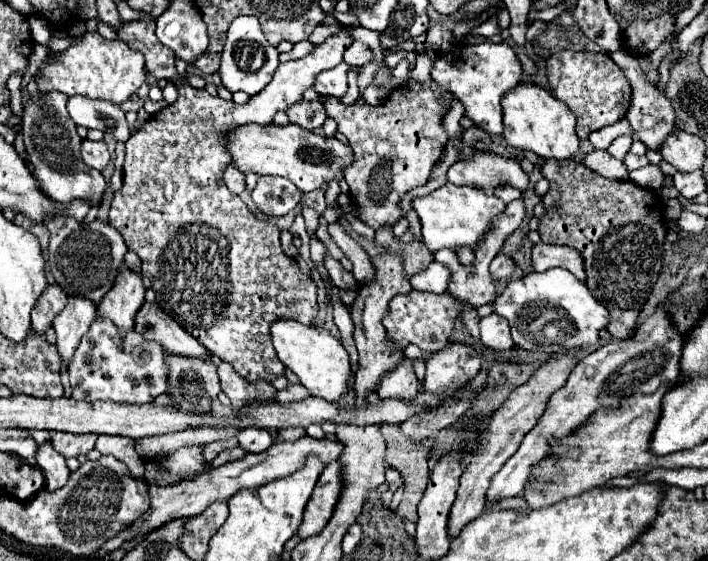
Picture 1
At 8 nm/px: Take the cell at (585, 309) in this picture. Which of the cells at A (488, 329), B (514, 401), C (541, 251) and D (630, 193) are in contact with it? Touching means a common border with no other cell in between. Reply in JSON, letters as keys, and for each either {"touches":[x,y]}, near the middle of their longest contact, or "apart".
{"A":{"touches":[508,324]},"B":{"touches":[565,350]},"C":{"touches":[563,269]},"D":{"touches":[599,303]}}

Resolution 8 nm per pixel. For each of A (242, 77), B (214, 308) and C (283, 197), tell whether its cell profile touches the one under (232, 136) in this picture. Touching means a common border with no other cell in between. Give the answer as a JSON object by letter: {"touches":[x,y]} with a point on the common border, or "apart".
{"A":"apart","B":{"touches":[238,127]},"C":{"touches":[286,178]}}

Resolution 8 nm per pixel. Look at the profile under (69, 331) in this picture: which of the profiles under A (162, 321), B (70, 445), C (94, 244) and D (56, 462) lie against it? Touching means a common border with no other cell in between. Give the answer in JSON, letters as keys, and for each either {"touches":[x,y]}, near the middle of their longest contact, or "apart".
{"A":"apart","B":"apart","C":{"touches":[83,297]},"D":"apart"}

